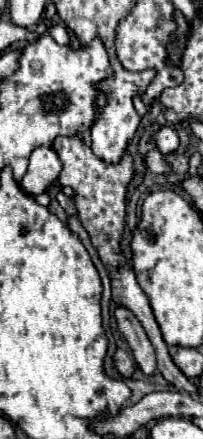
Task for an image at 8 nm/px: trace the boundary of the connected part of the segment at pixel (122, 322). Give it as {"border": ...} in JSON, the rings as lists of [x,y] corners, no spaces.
{"border":[[[116,308],[114,316],[118,320],[118,330],[128,340],[128,344],[130,344],[130,348],[134,352],[134,358],[136,358],[140,370],[146,376],[152,376],[156,372],[156,354],[154,354],[154,348],[152,348],[152,344],[150,344],[150,340],[146,336],[144,328],[132,316],[132,312],[126,310],[126,308]]]}

